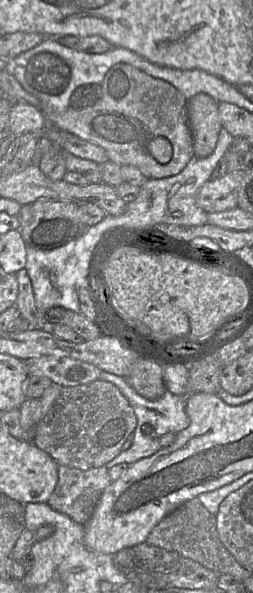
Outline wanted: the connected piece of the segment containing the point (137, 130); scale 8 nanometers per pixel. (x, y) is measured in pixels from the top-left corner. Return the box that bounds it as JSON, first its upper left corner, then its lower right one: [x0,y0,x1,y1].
[46,63,194,179]

